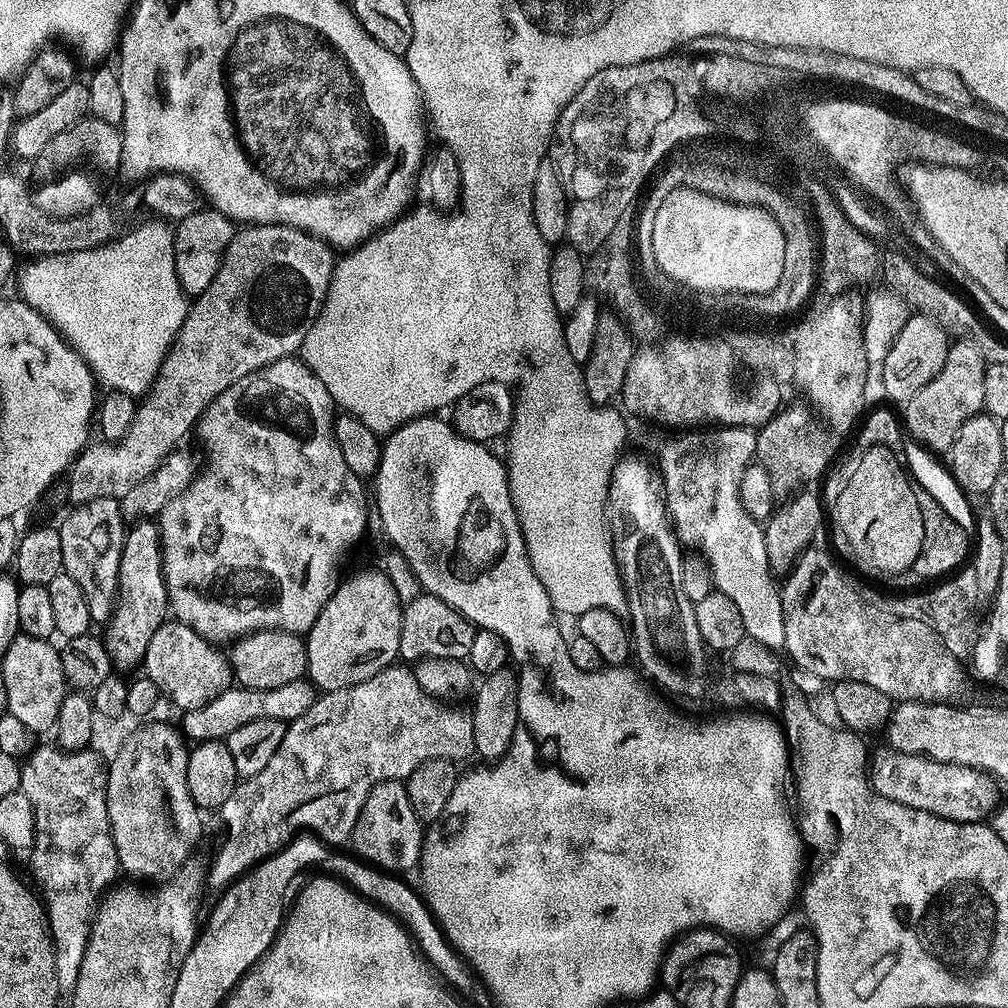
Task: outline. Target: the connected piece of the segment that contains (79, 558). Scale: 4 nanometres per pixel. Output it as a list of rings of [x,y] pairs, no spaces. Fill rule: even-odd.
[[[96,498],[94,502],[81,504],[58,524],[62,538],[62,562],[64,572],[82,586],[86,594],[86,606],[90,606],[90,618],[93,625],[107,625],[116,609],[118,595],[118,570],[122,562],[122,546],[126,521],[120,501],[114,498]]]

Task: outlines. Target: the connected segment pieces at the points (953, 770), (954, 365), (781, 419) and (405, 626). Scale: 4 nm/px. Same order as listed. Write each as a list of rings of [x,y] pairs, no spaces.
[[[881,746],[877,752],[875,749],[871,753],[867,769],[868,779],[872,781],[872,789],[878,794],[882,794],[882,798],[890,798],[890,802],[902,802],[902,806],[910,806],[914,810],[926,810],[938,818],[946,818],[954,822],[978,824],[987,821],[1002,800],[996,781],[987,773],[957,764],[943,764],[925,756],[902,754],[887,746]]]
[[[960,338],[949,343],[942,370],[933,380],[926,382],[926,386],[922,386],[908,404],[903,405],[902,424],[907,435],[935,454],[947,453],[948,448],[954,446],[954,438],[958,438],[958,430],[962,430],[966,418],[974,418],[984,412],[985,367],[986,357],[975,340]]]
[[[788,404],[782,407],[776,416],[756,432],[755,459],[768,469],[775,495],[780,498],[795,493],[807,476],[822,475],[832,460],[832,448],[828,445],[829,429],[816,421],[817,413],[805,404]]]
[[[419,594],[412,601],[405,603],[400,618],[400,655],[404,662],[421,662],[429,657],[464,660],[470,654],[470,646],[474,642],[477,629],[472,628],[473,621],[467,616],[460,616],[444,602],[427,594]]]

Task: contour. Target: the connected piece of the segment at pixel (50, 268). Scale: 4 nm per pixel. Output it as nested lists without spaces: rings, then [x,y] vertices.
[[[156,223],[158,224],[144,224],[141,228],[136,228],[130,233],[127,231],[119,239],[115,239],[109,244],[104,244],[100,248],[82,250],[76,253],[58,253],[54,256],[41,256],[28,262],[32,264],[26,265],[21,272],[20,269],[18,272],[21,292],[19,292],[19,295],[24,303],[29,304],[31,308],[37,308],[38,311],[52,321],[52,324],[59,329],[64,339],[87,361],[88,367],[92,369],[93,375],[96,376],[99,383],[103,387],[105,384],[105,389],[114,392],[125,392],[125,394],[133,398],[143,397],[155,384],[156,376],[159,375],[161,366],[164,365],[164,361],[168,358],[168,352],[171,351],[172,344],[176,341],[176,335],[181,326],[183,326],[184,319],[188,317],[190,307],[189,297],[185,296],[182,290],[174,264],[176,233],[167,223]]]

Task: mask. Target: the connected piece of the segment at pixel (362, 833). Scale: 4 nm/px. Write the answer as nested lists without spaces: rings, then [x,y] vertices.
[[[387,780],[366,794],[358,822],[354,822],[350,847],[359,859],[383,871],[408,874],[404,872],[411,868],[413,871],[419,865],[424,833],[422,821],[414,814],[414,806],[410,806],[407,787],[399,780]]]

